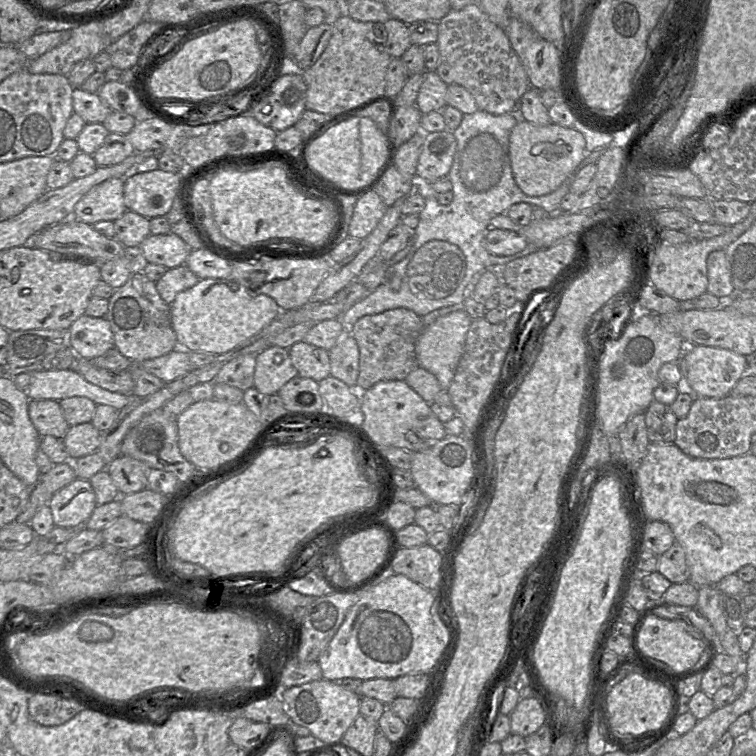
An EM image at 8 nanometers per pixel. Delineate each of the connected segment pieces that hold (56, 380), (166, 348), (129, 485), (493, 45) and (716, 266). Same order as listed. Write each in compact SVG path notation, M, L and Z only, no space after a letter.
M38 368L31 373L31 382L25 390L30 400L56 400L80 396L121 410L133 395L111 392L85 380L72 369L44 370Z
M140 261L129 279L114 289L105 315L114 336L114 347L133 363L163 356L175 348L177 337L170 322L170 305L159 295L155 282L140 269Z
M119 455L107 467L120 495L139 492L147 488L148 466L137 459Z
M476 2L459 10L452 9L438 22L436 44L440 60L435 72L446 84L458 84L466 88L474 97L479 110L500 115L520 109L520 99L531 87L525 69L504 29L491 21Z
M716 250L707 257L708 288L707 292L719 297L722 301L731 299L735 294L732 284L730 263L725 250Z

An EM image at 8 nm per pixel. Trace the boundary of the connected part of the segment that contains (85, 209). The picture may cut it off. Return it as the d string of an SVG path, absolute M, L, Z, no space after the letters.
M112 177L93 186L74 206L72 219L93 225L99 221L114 221L127 210L124 202L124 177Z

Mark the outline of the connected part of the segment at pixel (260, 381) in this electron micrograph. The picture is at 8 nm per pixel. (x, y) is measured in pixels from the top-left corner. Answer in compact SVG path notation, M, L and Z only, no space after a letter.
M268 346L256 354L253 387L260 393L272 395L298 375L292 365L288 349Z

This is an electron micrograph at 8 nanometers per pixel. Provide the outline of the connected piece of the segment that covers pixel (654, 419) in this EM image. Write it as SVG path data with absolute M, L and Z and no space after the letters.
M654 400L646 409L645 423L650 443L674 443L678 418L670 406Z

